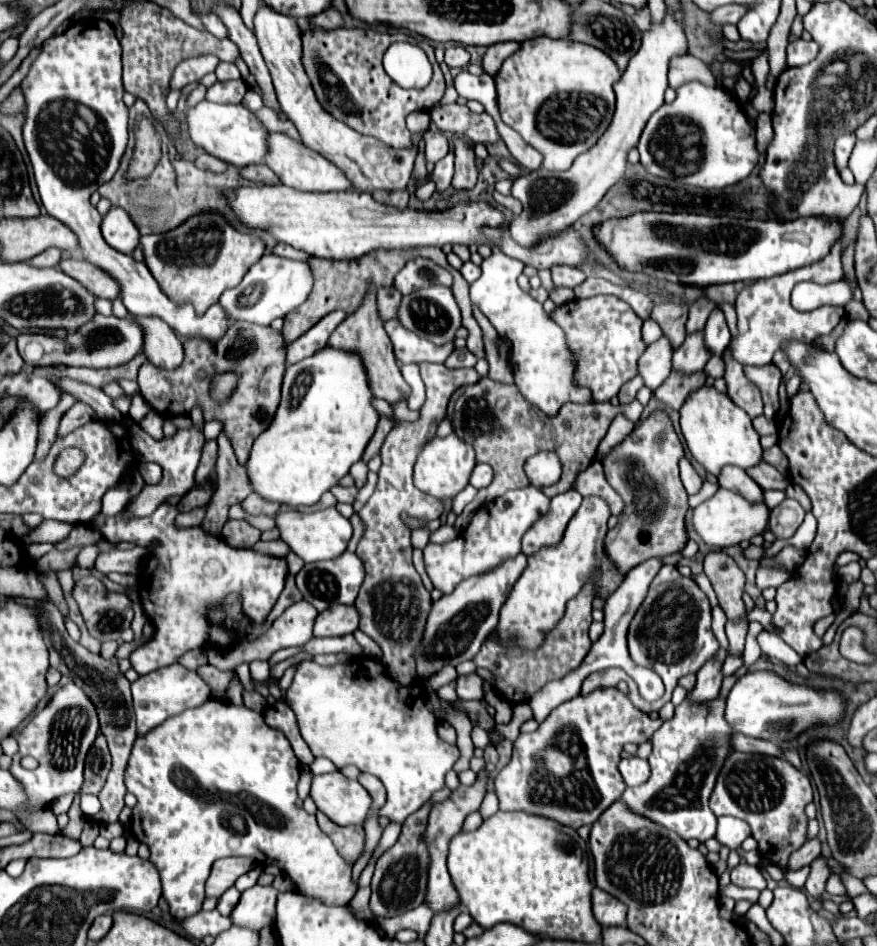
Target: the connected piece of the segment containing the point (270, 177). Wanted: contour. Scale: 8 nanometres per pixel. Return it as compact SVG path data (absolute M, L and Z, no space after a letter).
M246 166L240 170L240 174L246 178L246 180L252 180L256 184L268 184L268 186L276 186L280 184L280 178L266 166Z

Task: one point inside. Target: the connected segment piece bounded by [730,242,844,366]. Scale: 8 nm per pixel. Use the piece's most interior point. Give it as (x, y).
(765, 316)

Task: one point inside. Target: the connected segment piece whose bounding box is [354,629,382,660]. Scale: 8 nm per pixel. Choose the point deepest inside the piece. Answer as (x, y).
(370, 648)

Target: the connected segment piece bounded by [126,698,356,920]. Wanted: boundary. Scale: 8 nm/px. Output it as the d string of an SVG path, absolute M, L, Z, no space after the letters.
M212 698L210 702L206 702L206 706L200 708L192 708L186 710L184 714L180 714L178 718L170 718L166 722L162 722L162 726L156 726L154 730L150 730L150 734L146 734L144 738L136 738L130 760L128 760L128 768L126 768L126 788L128 792L134 792L134 796L138 798L134 810L132 810L132 820L130 820L130 830L134 834L134 838L142 844L146 844L150 848L150 862L156 866L158 874L160 874L160 882L162 882L162 894L166 896L168 904L170 904L170 914L178 920L188 918L192 914L196 914L202 908L202 900L204 900L204 884L210 876L210 868L218 858L224 856L246 856L252 858L258 864L278 864L278 868L292 878L292 882L296 884L296 888L300 888L304 894L308 896L316 896L322 898L322 902L334 906L334 904L348 904L352 900L352 896L356 894L356 888L352 884L352 866L338 854L338 850L334 848L334 844L330 842L330 838L320 830L320 826L316 824L316 816L308 814L298 802L298 778L300 778L300 762L292 752L290 742L286 742L286 736L274 728L270 728L264 722L264 716L248 710L246 706L234 706L230 702L220 702L216 698Z

